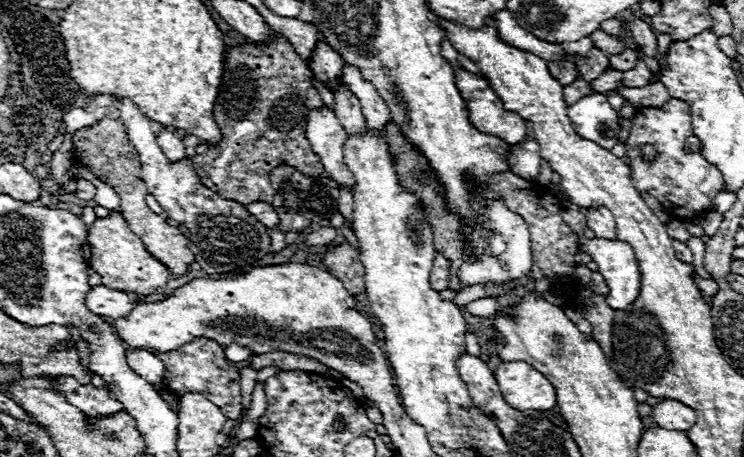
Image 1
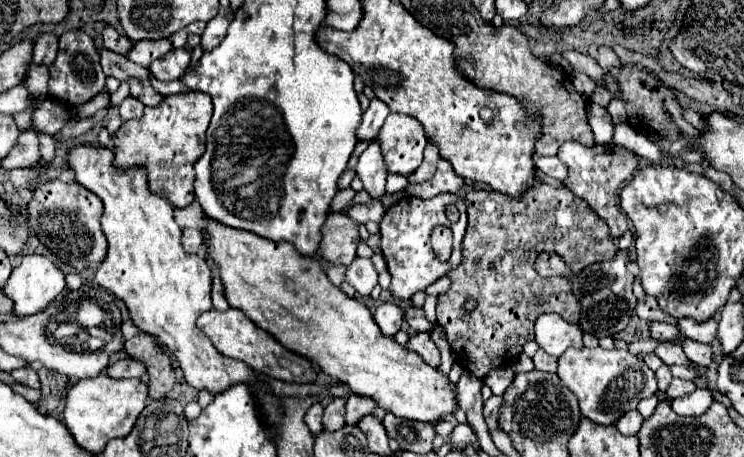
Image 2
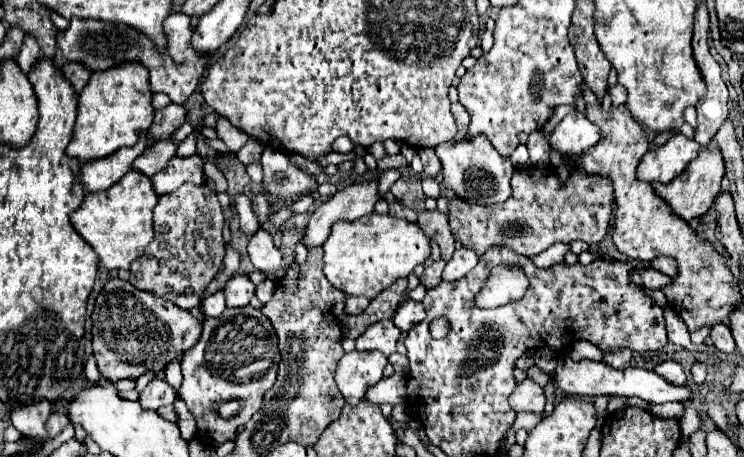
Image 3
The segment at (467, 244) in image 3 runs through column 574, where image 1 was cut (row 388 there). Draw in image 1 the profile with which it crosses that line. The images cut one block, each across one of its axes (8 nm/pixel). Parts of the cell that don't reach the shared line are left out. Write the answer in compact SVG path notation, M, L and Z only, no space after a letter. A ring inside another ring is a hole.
M196 338L184 346L180 346L178 350L172 352L156 352L156 356L160 356L160 360L164 360L166 364L166 376L164 376L164 386L168 390L174 390L176 394L186 394L186 392L198 392L204 398L212 400L222 412L224 416L228 416L230 420L236 420L242 414L242 396L240 396L240 374L236 372L236 368L226 360L222 348L208 338Z

